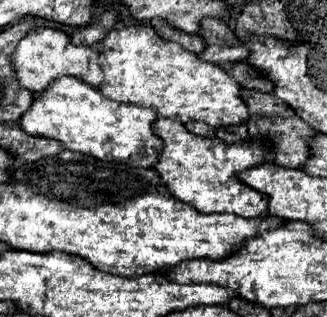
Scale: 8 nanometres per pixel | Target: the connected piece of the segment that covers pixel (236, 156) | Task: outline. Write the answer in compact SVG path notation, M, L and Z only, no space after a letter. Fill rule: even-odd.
M157 118L153 122L153 132L163 140L163 150L155 170L173 198L197 208L197 212L203 214L231 212L243 218L259 218L267 212L267 198L259 196L257 190L243 186L235 178L237 172L261 164L261 148L253 148L253 144L233 146L219 138L201 138L189 134L181 122L165 118Z

